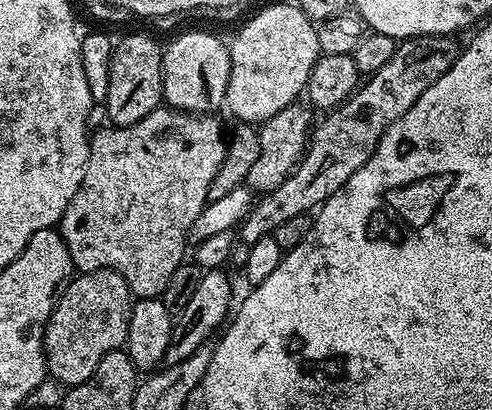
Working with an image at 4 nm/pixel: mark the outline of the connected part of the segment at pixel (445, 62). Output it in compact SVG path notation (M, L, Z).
M446 35L404 39L379 72L370 75L348 101L318 121L296 169L279 188L262 195L248 216L242 219L237 232L240 243L242 240L245 246L255 244L261 237L270 235L279 224L320 207L337 192L374 154L387 128L454 63L459 53L459 46L454 42Z

